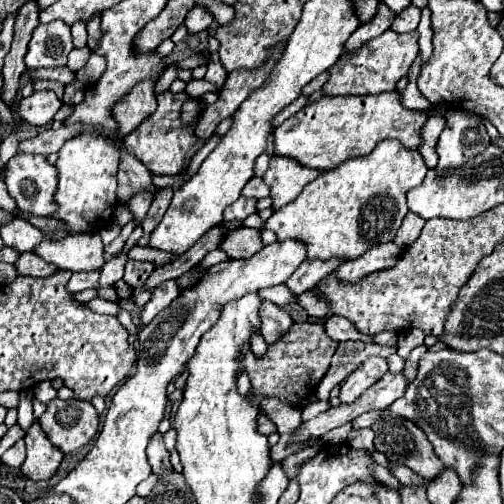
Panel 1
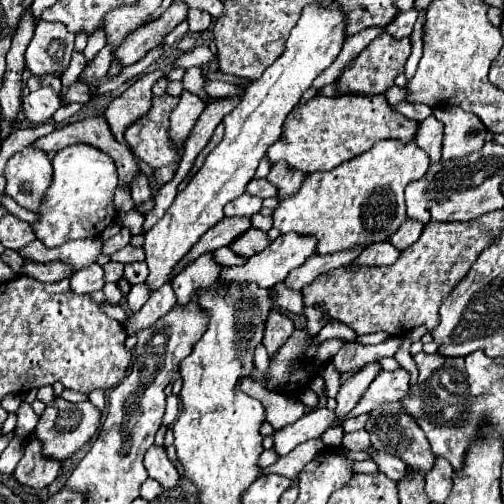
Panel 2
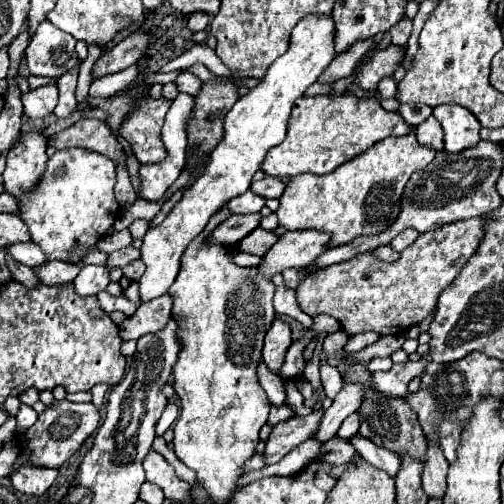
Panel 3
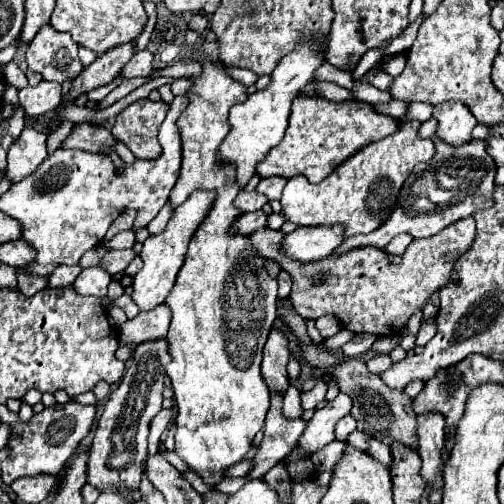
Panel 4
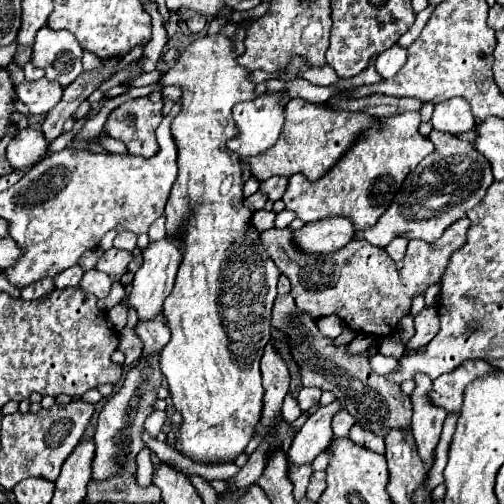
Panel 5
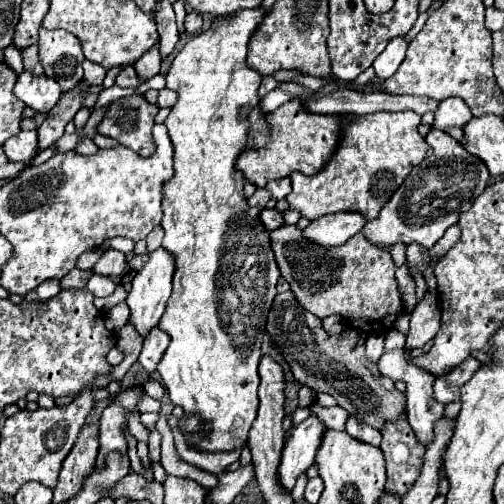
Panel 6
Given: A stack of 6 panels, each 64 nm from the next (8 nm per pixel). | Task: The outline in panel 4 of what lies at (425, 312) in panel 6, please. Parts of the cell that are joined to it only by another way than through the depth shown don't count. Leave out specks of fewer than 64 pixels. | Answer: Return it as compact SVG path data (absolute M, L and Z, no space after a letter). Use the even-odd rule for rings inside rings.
M430 320L430 322L422 324L422 328L420 328L418 336L416 336L416 344L418 344L418 346L424 346L424 344L428 344L428 340L430 340L434 334L436 334L436 326L434 326L434 320Z

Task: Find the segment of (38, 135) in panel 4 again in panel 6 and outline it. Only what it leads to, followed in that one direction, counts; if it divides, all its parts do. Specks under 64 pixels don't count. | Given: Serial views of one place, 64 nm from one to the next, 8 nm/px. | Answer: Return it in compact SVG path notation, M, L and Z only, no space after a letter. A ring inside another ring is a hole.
M36 130L18 132L16 136L4 142L4 152L8 160L14 160L14 162L32 160L38 154L38 132Z

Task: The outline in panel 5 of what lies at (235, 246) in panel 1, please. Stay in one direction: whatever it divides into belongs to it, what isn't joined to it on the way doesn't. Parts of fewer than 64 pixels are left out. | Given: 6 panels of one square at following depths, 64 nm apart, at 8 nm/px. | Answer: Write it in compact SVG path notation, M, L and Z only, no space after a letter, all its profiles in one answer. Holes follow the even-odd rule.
M462 218L460 222L448 226L444 234L432 244L424 240L410 240L404 266L400 270L384 248L372 246L366 240L348 242L344 248L330 254L310 256L292 244L292 230L270 228L260 234L260 244L264 244L274 264L292 282L290 294L302 312L310 314L314 320L336 314L350 330L384 338L394 334L398 322L410 314L416 294L424 294L430 286L440 284L440 276L448 266L452 252L456 252L456 248L460 248L466 238L468 218Z

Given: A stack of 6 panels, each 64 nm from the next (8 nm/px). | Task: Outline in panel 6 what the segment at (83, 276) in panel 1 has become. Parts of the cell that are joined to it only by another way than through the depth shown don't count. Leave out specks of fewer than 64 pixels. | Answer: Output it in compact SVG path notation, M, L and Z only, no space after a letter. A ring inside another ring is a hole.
M92 274L86 284L86 290L90 290L94 296L108 296L114 292L114 288L116 288L116 282L112 278L100 276L100 274Z

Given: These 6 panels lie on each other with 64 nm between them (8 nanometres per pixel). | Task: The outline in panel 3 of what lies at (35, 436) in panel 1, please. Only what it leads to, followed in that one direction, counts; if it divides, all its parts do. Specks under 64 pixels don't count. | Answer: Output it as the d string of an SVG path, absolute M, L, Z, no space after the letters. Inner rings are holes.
M26 460L10 476L10 480L16 490L20 490L24 494L32 494L32 496L42 496L52 486L56 476L58 476L56 468L36 468L36 464Z

